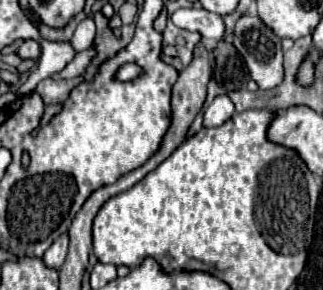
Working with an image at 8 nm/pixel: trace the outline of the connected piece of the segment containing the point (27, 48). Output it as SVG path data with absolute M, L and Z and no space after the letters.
M26 40L22 42L22 46L16 52L22 60L38 60L40 58L40 44L34 40Z

